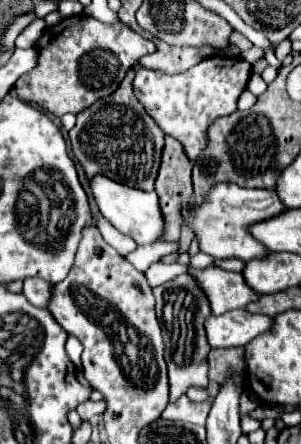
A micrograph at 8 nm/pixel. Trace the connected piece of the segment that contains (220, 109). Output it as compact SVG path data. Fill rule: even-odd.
M223 55L207 57L195 67L177 75L151 71L141 67L139 63L133 65L133 71L135 71L133 79L135 97L145 107L145 111L155 119L155 123L163 129L163 133L173 135L183 143L187 157L191 161L195 161L207 147L209 125L215 119L231 115L237 109L237 99L251 77L249 63L245 63L239 57L223 57Z

